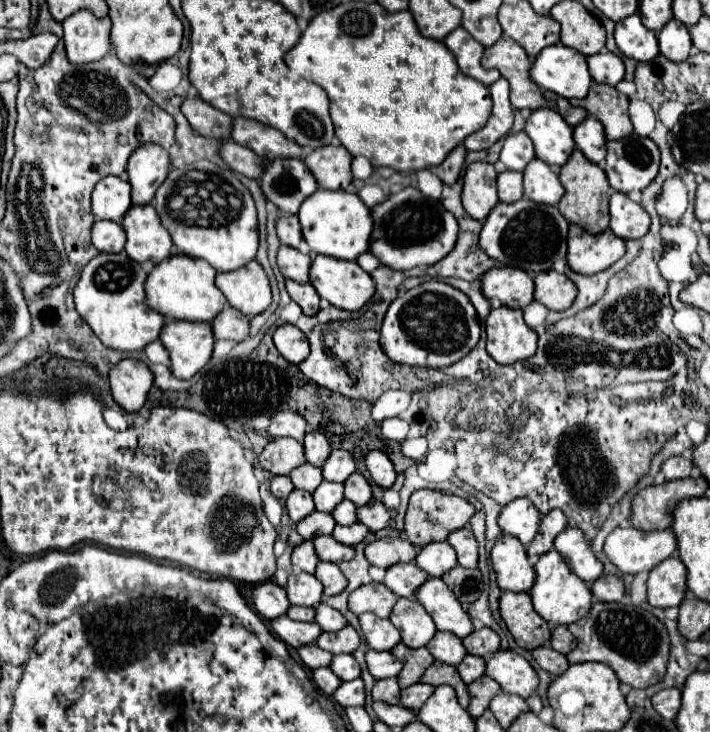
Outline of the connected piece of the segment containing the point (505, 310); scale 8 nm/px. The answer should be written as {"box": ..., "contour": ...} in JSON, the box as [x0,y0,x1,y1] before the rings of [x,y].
{"box":[486,306,538,364],"contour":[[[500,306],[494,308],[486,322],[488,354],[500,364],[512,364],[534,356],[538,336],[526,326],[522,310]]]}

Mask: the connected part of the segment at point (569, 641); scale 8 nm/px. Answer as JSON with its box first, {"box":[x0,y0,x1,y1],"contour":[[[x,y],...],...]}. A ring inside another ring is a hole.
{"box":[550,626,576,654],"contour":[[[556,626],[552,628],[552,638],[550,638],[550,646],[562,654],[568,654],[574,646],[576,646],[576,640],[574,636],[566,630],[566,626]]]}

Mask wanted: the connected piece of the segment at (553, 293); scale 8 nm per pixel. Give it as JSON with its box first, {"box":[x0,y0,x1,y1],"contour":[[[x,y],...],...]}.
{"box":[534,270,578,312],"contour":[[[546,270],[540,272],[536,278],[536,292],[534,292],[534,300],[544,304],[550,310],[562,312],[566,308],[572,306],[572,302],[576,300],[578,290],[574,288],[574,282],[564,276],[558,274],[556,270]]]}

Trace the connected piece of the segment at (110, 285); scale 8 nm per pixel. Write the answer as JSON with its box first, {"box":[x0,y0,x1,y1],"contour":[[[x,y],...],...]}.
{"box":[74,252,164,352],"contour":[[[102,252],[92,258],[82,270],[82,276],[74,288],[74,304],[78,314],[88,322],[88,326],[104,346],[122,352],[136,352],[144,350],[146,344],[158,340],[164,326],[164,316],[146,304],[146,276],[148,274],[144,272],[144,268],[138,262],[130,260],[124,252]]]}

